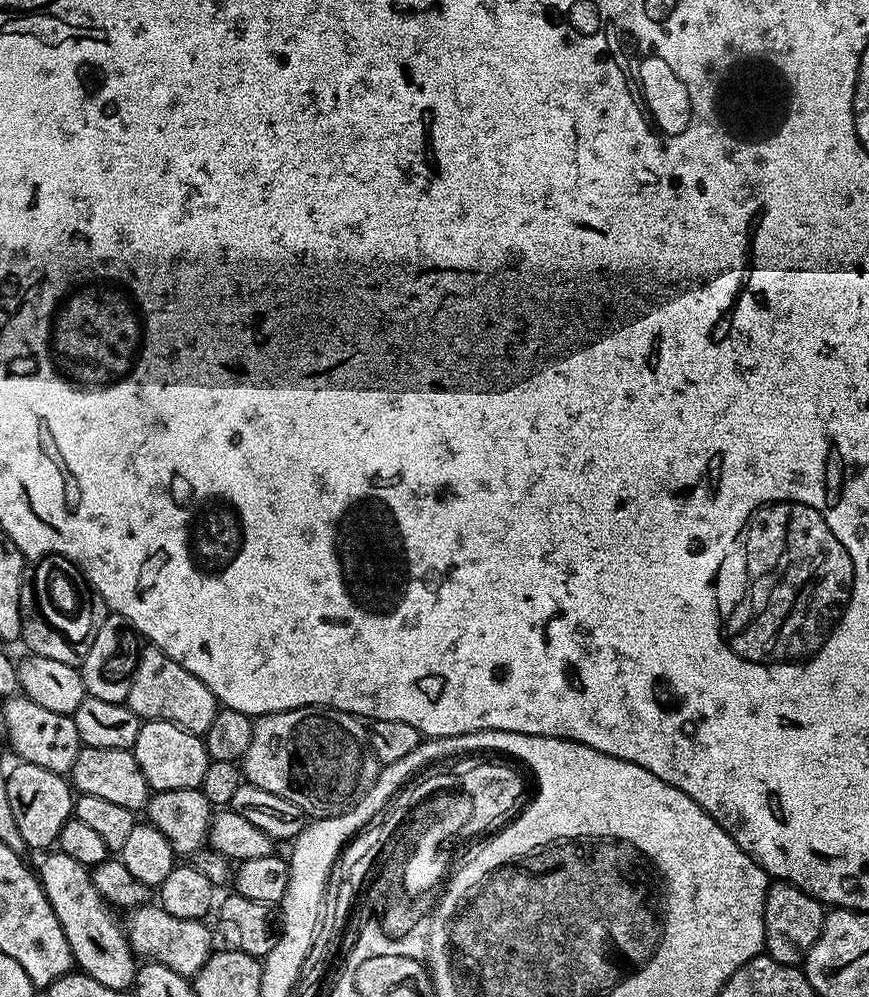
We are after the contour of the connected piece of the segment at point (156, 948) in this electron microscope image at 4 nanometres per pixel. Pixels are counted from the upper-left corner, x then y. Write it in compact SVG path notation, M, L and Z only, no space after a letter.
M156 902L133 908L127 916L126 931L133 953L162 966L170 966L170 970L178 974L194 978L214 951L212 932L204 920L174 918L174 914L170 914Z

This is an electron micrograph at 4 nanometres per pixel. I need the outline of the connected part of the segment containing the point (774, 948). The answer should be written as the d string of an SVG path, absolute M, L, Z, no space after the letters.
M787 880L769 883L764 903L764 952L783 964L803 965L810 946L814 946L822 934L825 915L825 905L798 886Z

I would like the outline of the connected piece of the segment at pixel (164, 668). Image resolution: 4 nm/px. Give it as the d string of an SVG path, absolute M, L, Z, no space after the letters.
M152 645L141 649L126 703L142 720L169 720L171 724L186 728L190 734L199 737L210 730L218 711L216 695L198 678L194 678L190 670L178 666L178 662Z

